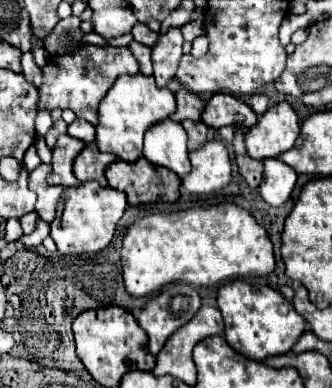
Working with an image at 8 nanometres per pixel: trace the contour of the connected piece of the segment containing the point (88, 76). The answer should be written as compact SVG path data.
M85 45L77 53L67 53L61 57L51 57L43 71L43 85L39 87L39 101L37 111L53 111L53 109L71 109L79 119L97 125L97 107L105 93L113 87L113 81L121 75L135 75L139 65L129 51L129 47L97 47Z

